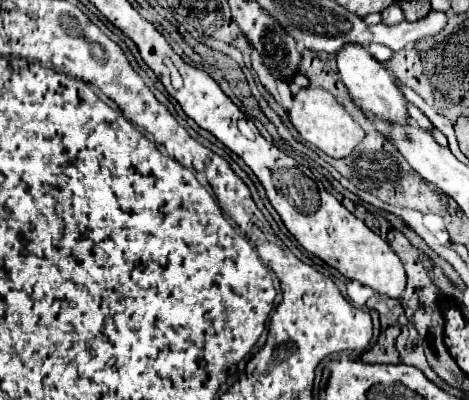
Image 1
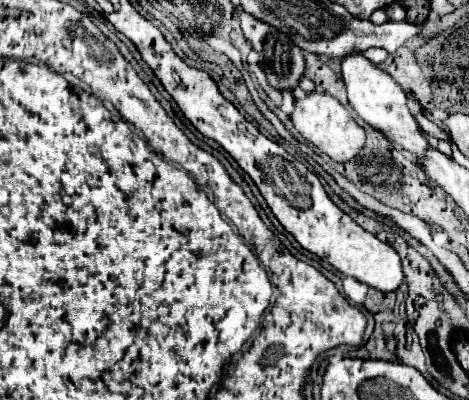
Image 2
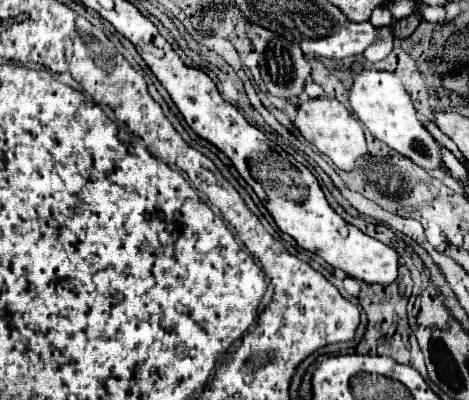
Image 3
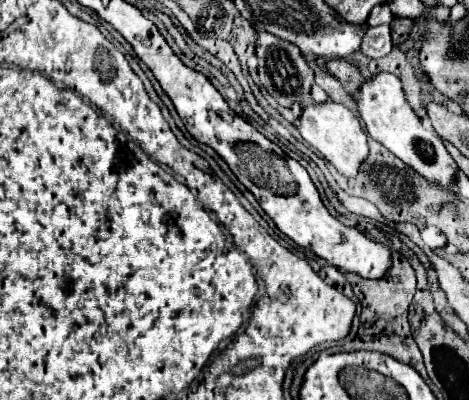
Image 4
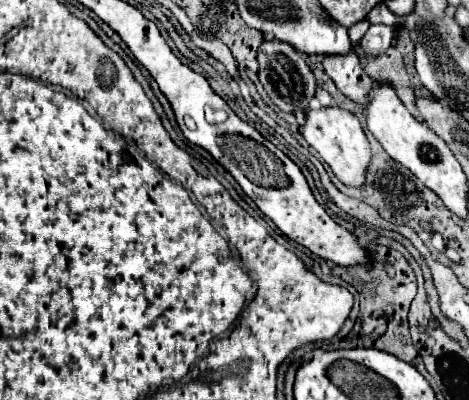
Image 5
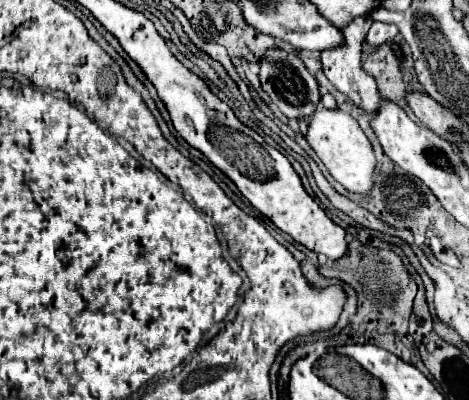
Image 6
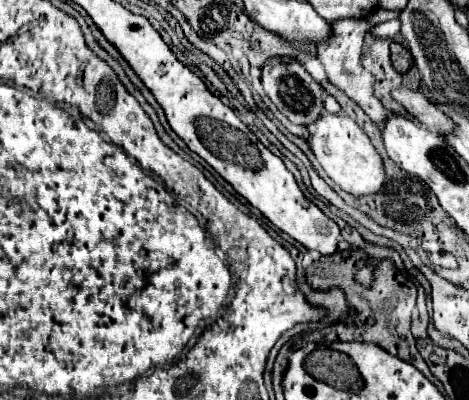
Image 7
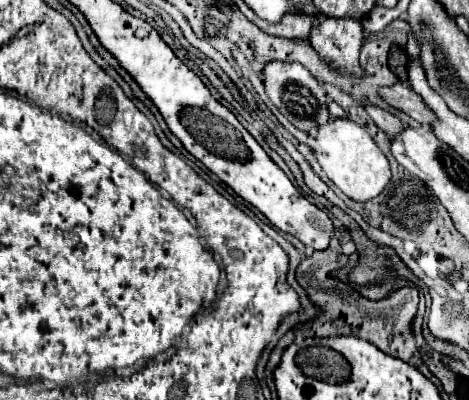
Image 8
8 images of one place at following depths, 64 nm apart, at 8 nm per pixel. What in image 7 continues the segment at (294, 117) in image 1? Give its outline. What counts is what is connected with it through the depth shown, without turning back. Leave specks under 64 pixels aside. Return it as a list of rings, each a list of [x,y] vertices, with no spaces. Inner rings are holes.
[[[328,114],[320,116],[310,134],[310,146],[312,152],[316,154],[320,166],[332,178],[344,192],[352,196],[364,196],[364,194],[374,194],[380,190],[384,182],[384,168],[382,168],[382,158],[374,150],[370,138],[364,134],[364,130],[346,114]]]

